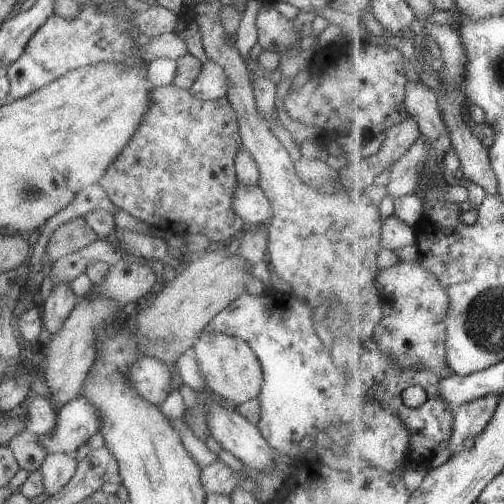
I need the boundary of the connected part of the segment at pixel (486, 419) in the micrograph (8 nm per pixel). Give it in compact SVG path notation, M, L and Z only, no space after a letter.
M489 394L489 396L483 396L483 398L460 406L454 415L454 432L449 439L452 452L455 452L467 440L467 436L477 438L481 434L482 430L491 422L499 402L499 396Z

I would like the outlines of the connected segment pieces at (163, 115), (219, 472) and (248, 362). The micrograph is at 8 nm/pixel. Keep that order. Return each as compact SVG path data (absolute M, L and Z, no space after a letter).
M173 83L152 87L147 94L141 124L135 128L129 142L121 148L118 158L107 166L97 185L107 193L116 208L149 226L164 229L173 235L203 235L212 245L226 244L246 228L244 220L235 214L231 206L233 190L238 184L234 158L239 144L242 142L235 112L225 97L202 101Z
M217 460L200 468L199 482L205 494L229 495L238 486L241 473L234 472L223 461Z
M201 331L190 354L198 366L198 374L203 378L206 388L220 396L223 401L238 407L247 400L257 398L262 381L261 366L244 340L226 334L207 334Z

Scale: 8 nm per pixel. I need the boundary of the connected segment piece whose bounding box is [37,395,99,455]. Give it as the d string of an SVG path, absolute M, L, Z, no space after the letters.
M79 395L62 404L56 410L55 426L43 436L37 436L39 446L45 454L68 454L85 444L87 439L99 430L99 416L91 404Z

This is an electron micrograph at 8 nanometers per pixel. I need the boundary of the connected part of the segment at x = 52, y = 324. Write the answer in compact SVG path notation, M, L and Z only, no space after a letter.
M69 283L52 284L47 299L42 302L40 307L43 326L51 336L61 330L62 322L75 306L75 298L76 296L73 295Z

